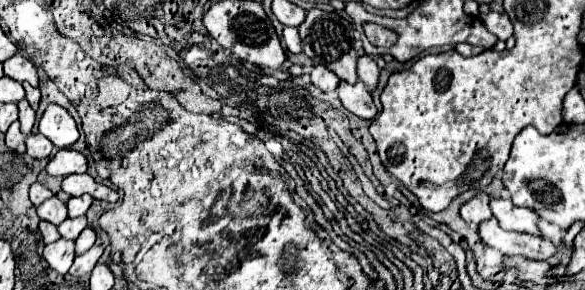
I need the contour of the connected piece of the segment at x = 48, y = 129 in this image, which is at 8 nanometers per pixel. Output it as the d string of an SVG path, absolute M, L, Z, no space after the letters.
M49 105L39 121L39 133L45 135L57 149L67 149L79 139L73 117L59 105Z

